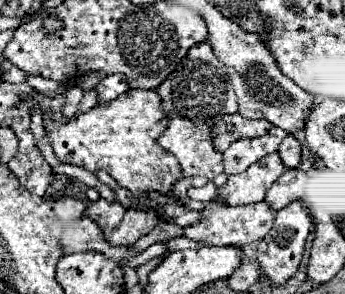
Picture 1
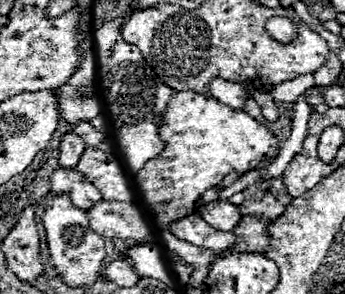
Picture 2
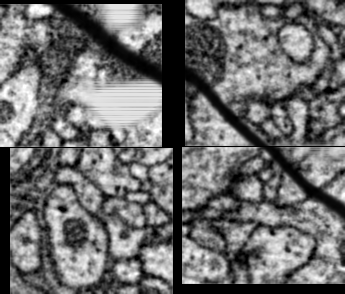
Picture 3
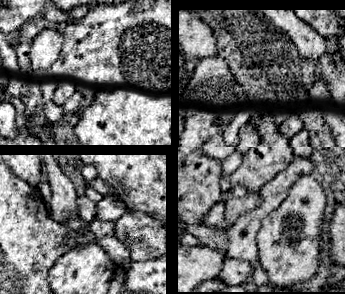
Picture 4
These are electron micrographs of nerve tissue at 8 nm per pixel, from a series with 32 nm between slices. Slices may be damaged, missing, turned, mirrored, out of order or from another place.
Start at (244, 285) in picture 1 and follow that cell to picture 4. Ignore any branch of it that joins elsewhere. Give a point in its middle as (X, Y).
(235, 271)

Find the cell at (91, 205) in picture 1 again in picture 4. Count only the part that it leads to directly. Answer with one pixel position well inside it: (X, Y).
(111, 209)

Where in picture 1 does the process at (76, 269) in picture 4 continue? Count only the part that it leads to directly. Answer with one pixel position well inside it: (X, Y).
(91, 285)

